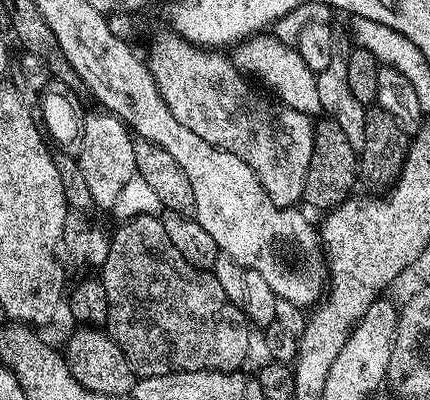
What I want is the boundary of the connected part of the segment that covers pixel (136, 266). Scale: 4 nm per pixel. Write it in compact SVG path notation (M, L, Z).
M138 215L115 227L116 233L114 229L110 237L110 255L106 255L98 269L100 281L106 287L106 332L118 343L137 378L190 371L235 373L243 370L244 360L252 349L254 329L243 308L222 291L222 283L218 283L216 276L209 270L195 269L178 255L159 216Z

